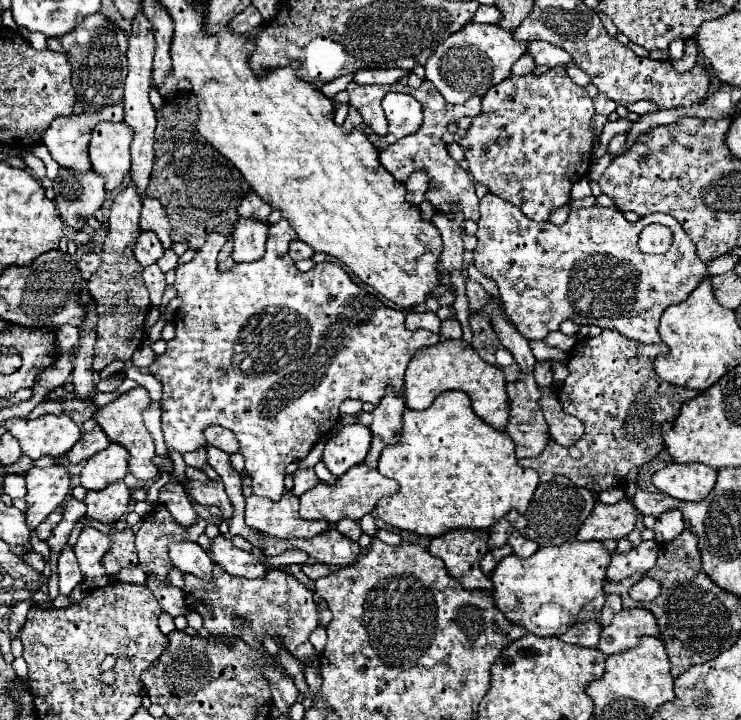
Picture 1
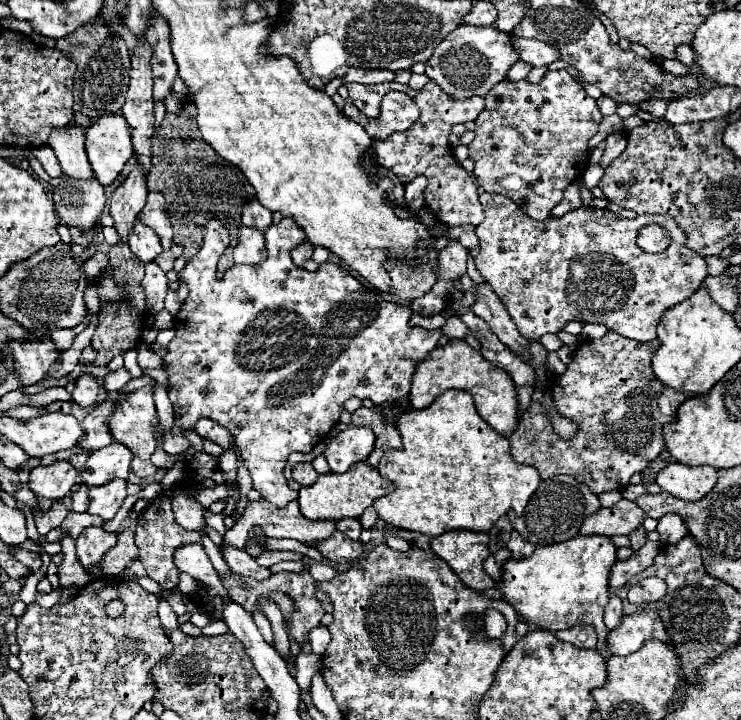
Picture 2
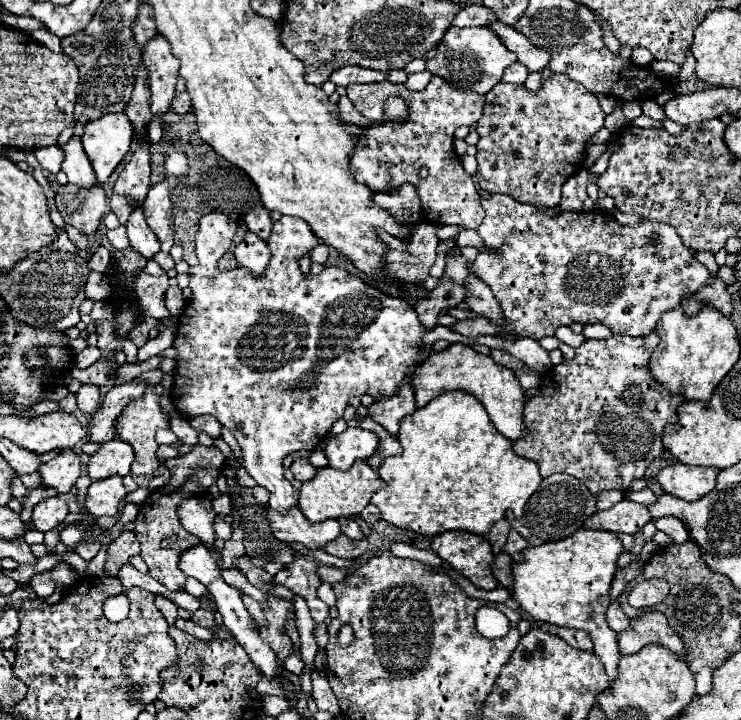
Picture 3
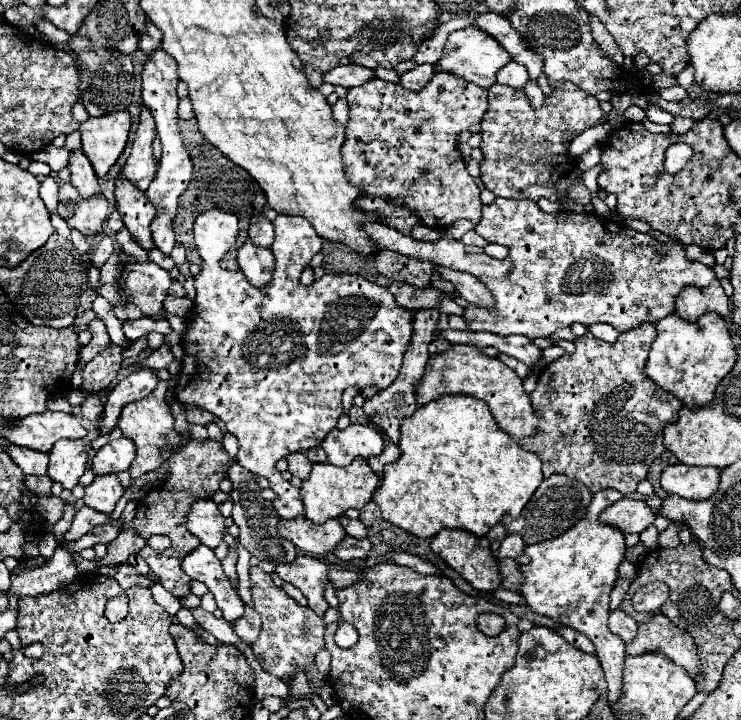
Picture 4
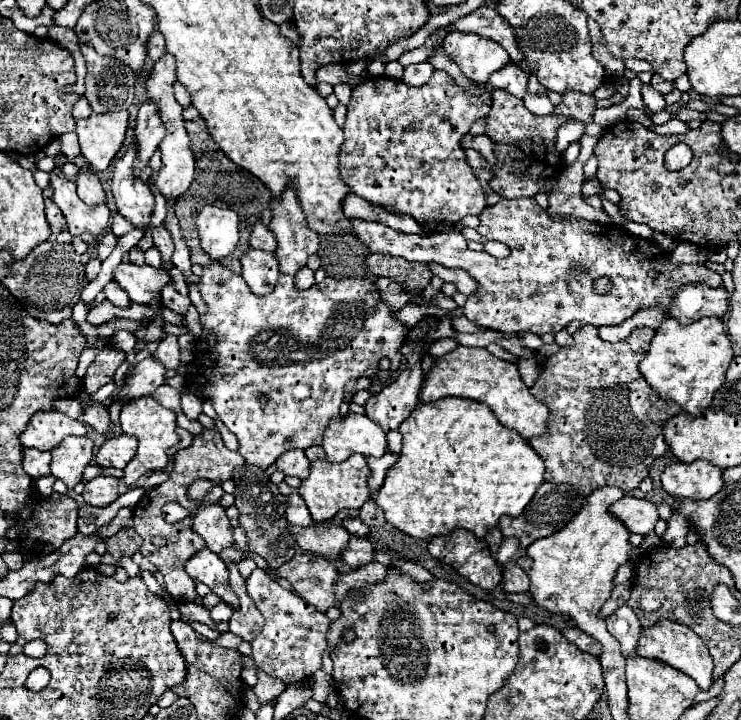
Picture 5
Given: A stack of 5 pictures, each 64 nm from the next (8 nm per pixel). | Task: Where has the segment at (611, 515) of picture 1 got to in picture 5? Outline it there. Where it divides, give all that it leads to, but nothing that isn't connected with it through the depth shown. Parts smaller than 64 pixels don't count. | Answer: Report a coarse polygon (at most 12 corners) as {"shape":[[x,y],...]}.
{"shape":[[624,496],[610,514],[642,536],[658,522],[656,504]]}

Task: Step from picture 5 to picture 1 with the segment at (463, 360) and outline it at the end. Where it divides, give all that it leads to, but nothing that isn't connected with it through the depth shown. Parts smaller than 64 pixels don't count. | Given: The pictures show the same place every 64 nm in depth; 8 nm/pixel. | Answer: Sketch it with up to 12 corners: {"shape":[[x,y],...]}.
{"shape":[[466,340],[418,350],[406,406],[426,410],[446,390],[504,430],[506,382]]}

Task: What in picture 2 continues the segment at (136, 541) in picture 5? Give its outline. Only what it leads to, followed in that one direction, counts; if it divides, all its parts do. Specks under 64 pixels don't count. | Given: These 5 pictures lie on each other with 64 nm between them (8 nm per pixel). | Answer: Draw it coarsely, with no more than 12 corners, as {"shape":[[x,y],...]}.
{"shape":[[122,530],[102,558],[102,570],[114,578],[138,558],[134,532]]}

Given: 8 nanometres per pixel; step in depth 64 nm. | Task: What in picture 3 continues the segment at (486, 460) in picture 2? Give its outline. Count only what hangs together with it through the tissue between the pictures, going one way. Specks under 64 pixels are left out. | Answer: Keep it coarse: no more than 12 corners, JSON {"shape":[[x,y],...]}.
{"shape":[[482,404],[400,420],[372,496],[424,536],[488,534],[542,482]]}

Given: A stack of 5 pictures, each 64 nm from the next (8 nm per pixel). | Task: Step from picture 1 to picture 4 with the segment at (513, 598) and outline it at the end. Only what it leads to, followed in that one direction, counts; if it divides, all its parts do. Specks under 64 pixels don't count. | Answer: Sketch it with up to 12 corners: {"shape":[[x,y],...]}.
{"shape":[[598,514],[526,546],[520,596],[536,614],[586,634],[622,692],[626,650],[608,630],[610,590],[626,544]]}

